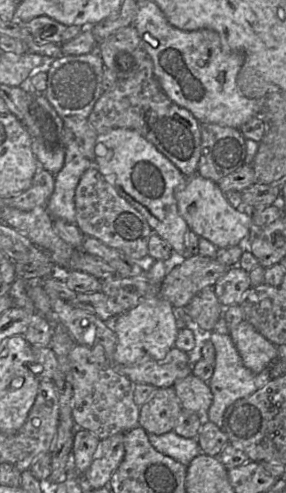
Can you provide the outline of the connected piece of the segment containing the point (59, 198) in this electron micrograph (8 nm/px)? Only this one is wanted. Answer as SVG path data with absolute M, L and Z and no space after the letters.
M74 139L66 146L64 164L55 175L54 190L46 206L52 221L60 219L69 224L76 223L75 191L85 171L94 166L94 162L84 157Z

